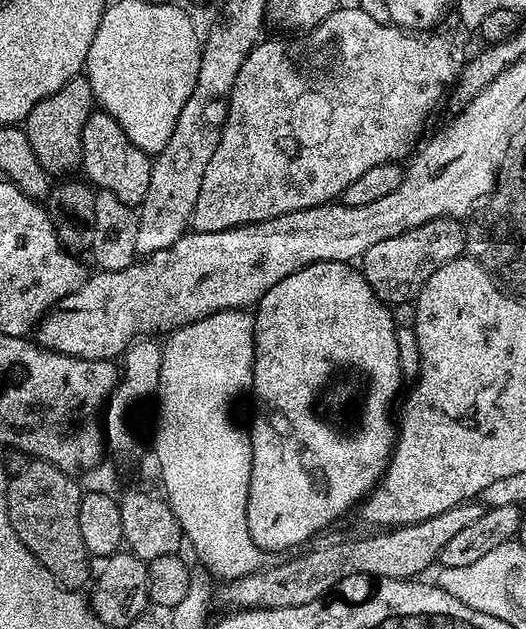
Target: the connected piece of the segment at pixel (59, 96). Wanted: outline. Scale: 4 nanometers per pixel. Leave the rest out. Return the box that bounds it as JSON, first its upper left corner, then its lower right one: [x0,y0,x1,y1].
[22,75,94,175]

